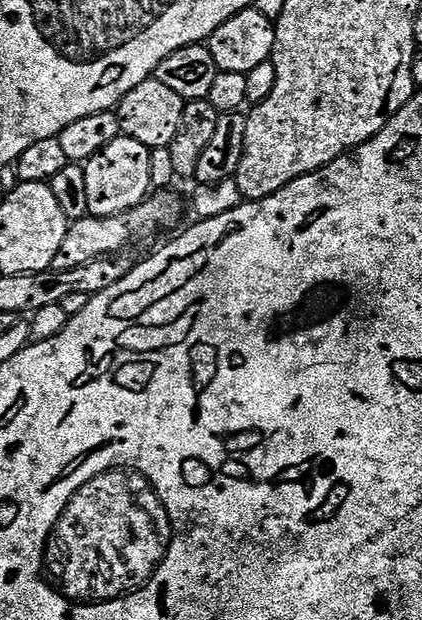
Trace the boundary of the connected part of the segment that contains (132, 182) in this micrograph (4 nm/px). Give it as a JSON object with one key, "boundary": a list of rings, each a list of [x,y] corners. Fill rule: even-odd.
{"boundary":[[[120,135],[107,149],[95,153],[89,162],[84,164],[87,177],[87,209],[92,217],[115,217],[135,209],[151,194],[150,148],[144,147],[126,135]]]}

